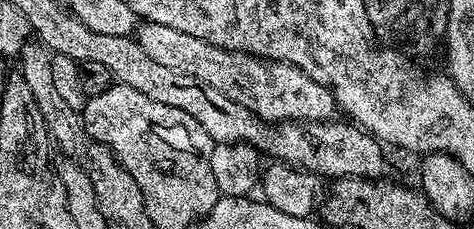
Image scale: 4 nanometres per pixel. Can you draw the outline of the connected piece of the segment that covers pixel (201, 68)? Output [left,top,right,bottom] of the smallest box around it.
[136,22,336,124]

